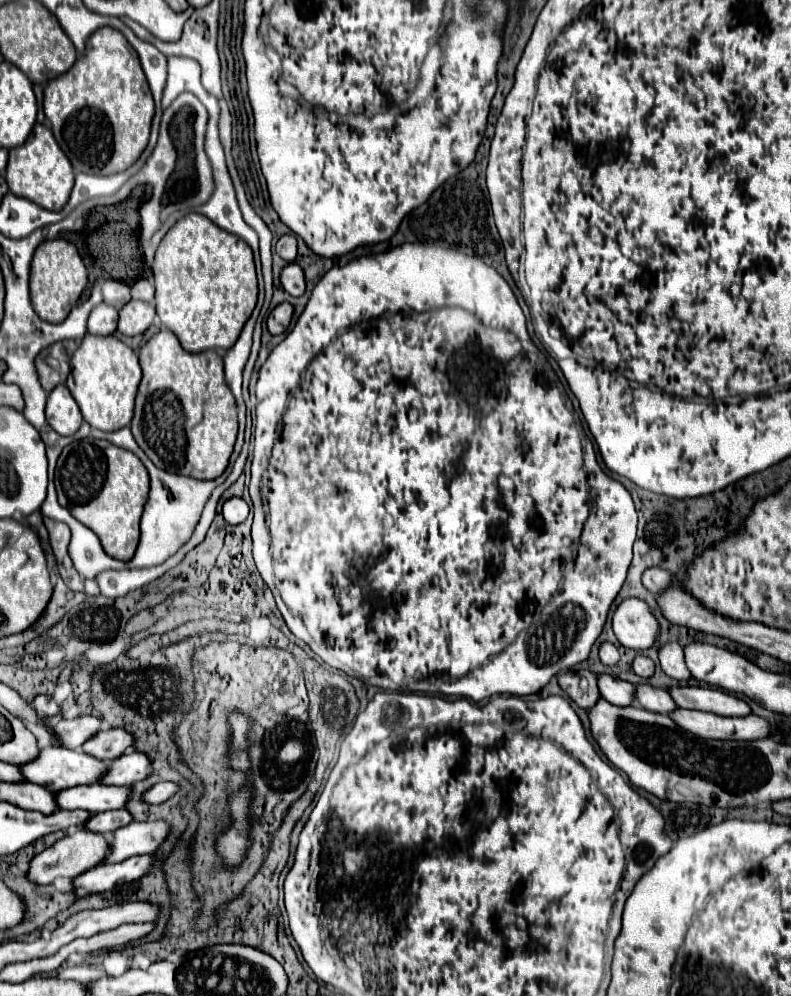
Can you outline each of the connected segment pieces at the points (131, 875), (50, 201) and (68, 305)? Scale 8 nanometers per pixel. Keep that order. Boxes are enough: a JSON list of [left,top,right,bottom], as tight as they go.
[[74,855,156,893],[6,123,74,211],[30,239,88,323]]

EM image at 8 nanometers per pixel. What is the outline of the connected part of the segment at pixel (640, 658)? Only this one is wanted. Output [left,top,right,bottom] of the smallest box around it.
[632,655,654,679]

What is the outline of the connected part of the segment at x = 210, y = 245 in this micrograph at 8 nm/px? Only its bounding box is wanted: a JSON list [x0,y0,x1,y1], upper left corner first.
[152,213,258,353]

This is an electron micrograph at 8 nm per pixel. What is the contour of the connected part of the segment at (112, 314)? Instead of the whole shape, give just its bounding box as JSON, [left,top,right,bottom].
[88,303,118,335]

